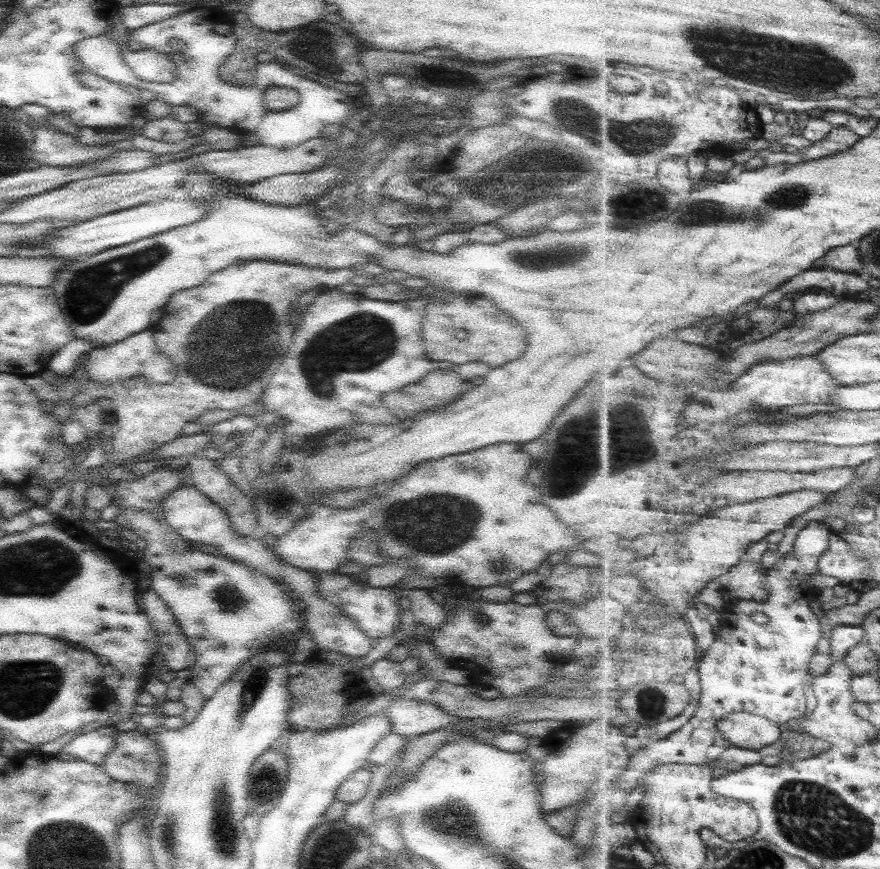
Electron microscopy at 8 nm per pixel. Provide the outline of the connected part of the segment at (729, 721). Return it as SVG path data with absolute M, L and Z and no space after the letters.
M754 713L726 715L719 724L732 747L762 750L781 739L783 726Z

